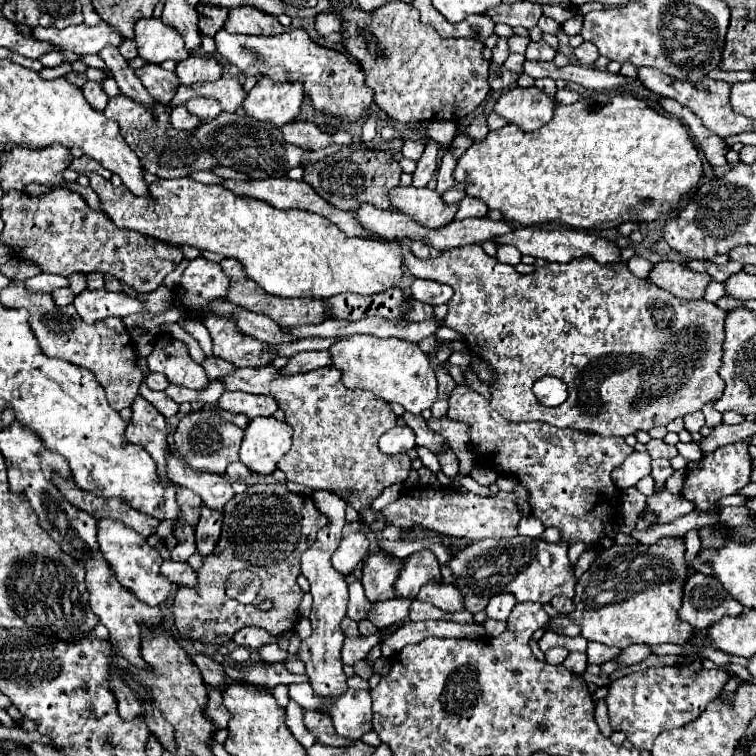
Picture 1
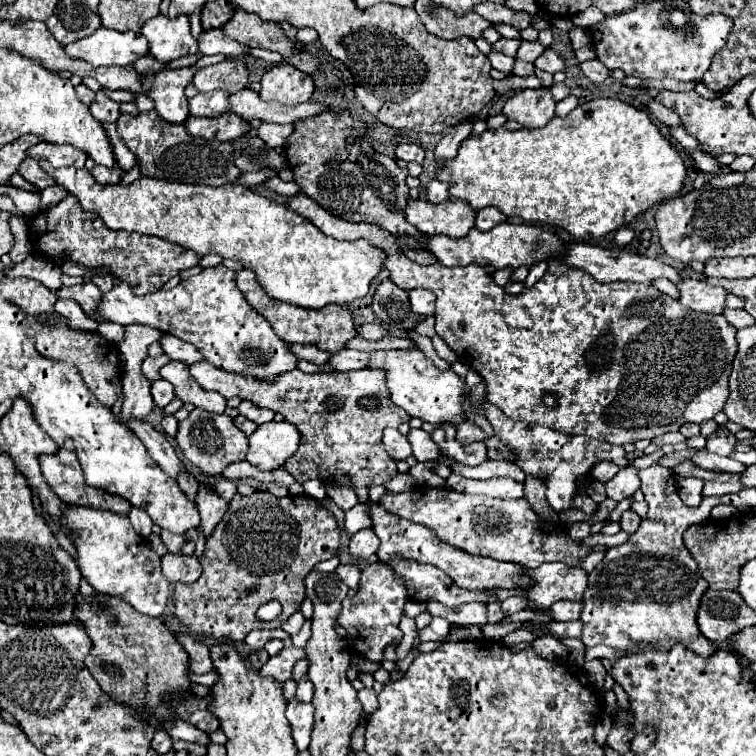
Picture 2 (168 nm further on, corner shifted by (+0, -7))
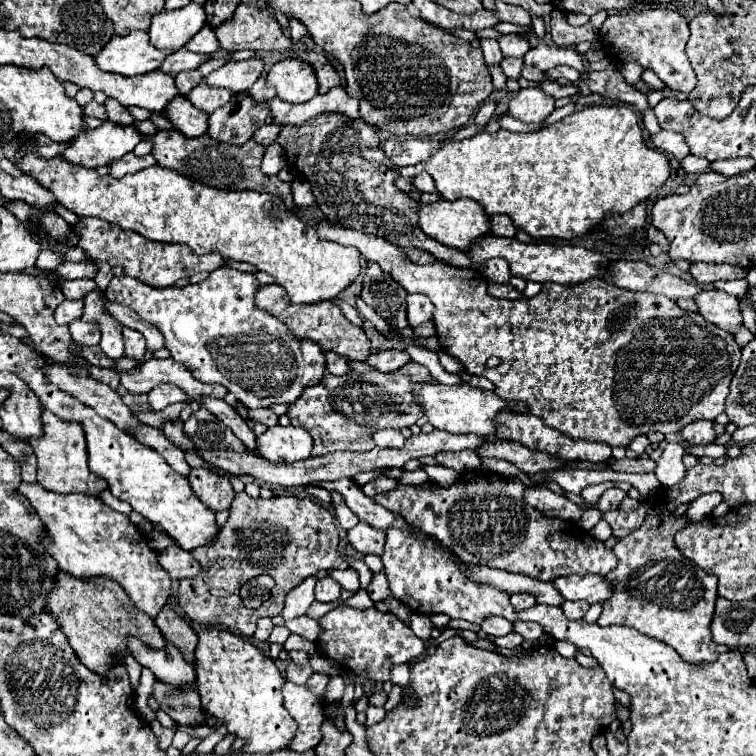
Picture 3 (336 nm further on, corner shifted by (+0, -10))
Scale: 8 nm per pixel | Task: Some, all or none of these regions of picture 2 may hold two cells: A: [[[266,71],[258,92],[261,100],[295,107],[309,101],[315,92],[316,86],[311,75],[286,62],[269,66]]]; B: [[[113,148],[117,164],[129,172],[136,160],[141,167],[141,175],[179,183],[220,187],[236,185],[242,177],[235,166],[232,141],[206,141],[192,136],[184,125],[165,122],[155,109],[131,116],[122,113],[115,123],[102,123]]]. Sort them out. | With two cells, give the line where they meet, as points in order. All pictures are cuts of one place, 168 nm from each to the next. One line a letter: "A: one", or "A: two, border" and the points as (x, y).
A: one
B: two, border (116, 122), (115, 129), (117, 133), (137, 159)

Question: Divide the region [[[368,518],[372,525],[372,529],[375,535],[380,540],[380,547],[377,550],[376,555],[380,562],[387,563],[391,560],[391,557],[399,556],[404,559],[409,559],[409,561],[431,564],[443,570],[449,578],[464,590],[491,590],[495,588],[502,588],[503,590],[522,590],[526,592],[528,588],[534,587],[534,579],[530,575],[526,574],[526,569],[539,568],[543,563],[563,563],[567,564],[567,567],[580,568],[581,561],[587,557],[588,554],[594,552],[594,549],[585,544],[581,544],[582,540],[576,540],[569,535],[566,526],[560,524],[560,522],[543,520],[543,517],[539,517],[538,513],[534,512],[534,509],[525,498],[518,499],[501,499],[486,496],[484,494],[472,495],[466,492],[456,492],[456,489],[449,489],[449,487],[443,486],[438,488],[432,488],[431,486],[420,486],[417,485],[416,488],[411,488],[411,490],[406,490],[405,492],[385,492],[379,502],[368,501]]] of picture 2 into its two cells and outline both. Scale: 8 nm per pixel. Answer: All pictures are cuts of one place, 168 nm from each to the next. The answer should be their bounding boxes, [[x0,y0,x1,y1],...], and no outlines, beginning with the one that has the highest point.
[[379,486,594,569],[368,501,534,590]]

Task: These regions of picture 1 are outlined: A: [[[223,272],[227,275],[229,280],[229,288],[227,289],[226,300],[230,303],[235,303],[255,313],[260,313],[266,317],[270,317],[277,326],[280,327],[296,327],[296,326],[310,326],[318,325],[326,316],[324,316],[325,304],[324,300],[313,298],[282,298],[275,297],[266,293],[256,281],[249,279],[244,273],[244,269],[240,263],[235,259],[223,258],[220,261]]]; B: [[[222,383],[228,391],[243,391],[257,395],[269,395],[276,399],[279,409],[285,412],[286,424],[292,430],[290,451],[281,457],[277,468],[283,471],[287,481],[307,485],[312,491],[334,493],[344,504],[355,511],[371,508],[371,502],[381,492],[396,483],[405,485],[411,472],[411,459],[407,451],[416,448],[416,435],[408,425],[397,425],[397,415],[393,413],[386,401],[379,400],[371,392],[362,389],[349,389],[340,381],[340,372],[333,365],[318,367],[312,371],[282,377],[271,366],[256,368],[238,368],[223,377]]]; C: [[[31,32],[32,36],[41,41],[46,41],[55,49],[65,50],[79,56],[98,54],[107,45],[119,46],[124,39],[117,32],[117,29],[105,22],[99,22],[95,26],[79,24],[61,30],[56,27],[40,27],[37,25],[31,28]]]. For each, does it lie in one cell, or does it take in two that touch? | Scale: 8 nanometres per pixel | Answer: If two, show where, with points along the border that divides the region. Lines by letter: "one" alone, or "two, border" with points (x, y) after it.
A: one
B: two, border (396, 424), (378, 439), (378, 448), (388, 454), (406, 452)
C: one

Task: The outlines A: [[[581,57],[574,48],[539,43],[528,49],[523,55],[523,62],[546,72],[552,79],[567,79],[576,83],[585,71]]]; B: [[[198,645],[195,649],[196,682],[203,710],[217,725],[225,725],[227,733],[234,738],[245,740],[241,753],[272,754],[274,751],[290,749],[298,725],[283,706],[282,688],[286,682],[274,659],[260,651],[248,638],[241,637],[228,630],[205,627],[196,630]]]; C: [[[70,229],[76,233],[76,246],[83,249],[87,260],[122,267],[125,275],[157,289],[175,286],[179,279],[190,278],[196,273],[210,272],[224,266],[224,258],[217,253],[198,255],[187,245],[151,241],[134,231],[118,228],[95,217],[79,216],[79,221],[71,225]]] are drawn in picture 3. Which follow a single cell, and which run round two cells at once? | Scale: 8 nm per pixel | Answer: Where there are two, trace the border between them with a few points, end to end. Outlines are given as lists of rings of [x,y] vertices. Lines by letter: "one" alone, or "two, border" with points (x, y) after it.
A: two, border (545, 71), (559, 64), (567, 64), (580, 73)
B: one
C: one

